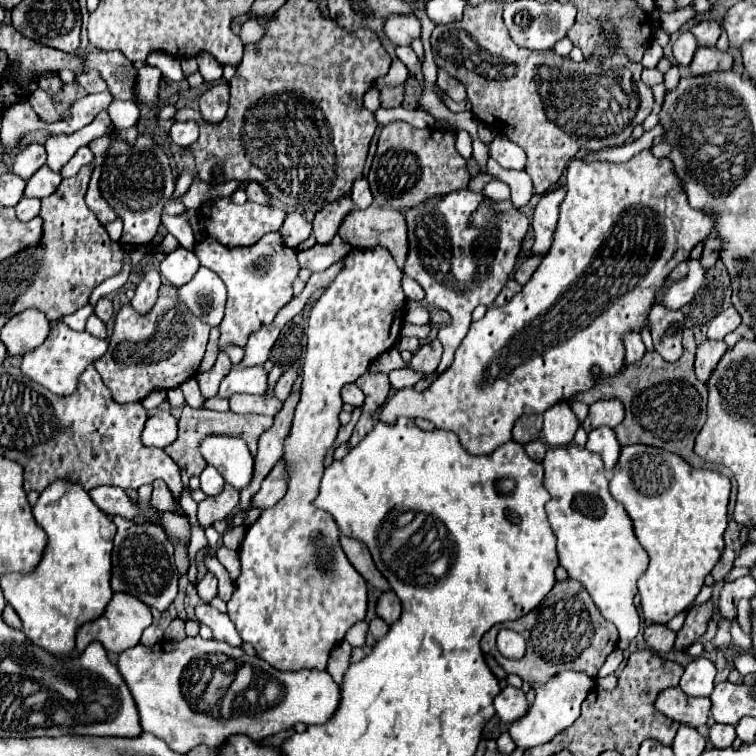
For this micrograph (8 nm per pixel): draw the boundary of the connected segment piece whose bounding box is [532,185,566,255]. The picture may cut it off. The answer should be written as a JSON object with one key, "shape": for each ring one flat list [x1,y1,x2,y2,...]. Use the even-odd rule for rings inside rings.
{"shape":[[560,185,552,191,546,191,540,195,534,217,532,217,532,229,534,229,534,255,544,255,552,245,552,233,556,229,558,221,558,205,564,199,566,185]]}

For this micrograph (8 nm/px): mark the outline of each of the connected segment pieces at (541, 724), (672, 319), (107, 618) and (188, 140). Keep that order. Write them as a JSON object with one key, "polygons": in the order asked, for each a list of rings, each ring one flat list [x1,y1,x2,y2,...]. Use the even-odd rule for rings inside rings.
{"polygons":[[[576,671,556,673,546,685,534,687,536,699,534,699,528,715,522,717,522,721,516,721,516,723,510,725,510,737,516,743,516,747,532,749,540,743,550,741,556,733,570,727,578,719,580,703,584,701,584,697,588,695,588,691,592,687,594,687,594,681,590,677,586,677,584,673,576,673]],[[656,303,650,311,650,327,656,351,666,361,676,361,684,347,682,347,682,331,686,325,686,315,678,311,670,311,668,307]],[[114,593,112,601,104,609,104,613,96,621,92,621,88,625,82,625,82,629,78,631,78,635,76,635,76,651,82,653,88,647,88,643,100,641,106,651,110,651,114,655,120,655,124,649,130,649,132,645,140,643,142,631,150,623,152,623,152,613,150,613,148,605,144,605,138,597,134,597,130,593]],[[194,121,172,125,172,141,178,147,190,147,196,139,198,139,198,125]]]}

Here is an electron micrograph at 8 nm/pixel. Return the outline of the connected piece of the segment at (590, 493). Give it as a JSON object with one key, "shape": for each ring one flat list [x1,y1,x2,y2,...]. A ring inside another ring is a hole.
{"shape":[[564,445,550,447,542,465,544,487,550,493,546,515,558,541,560,565,588,589,602,617,618,627,620,639,632,641,640,629,640,617,632,599,638,593,636,583,648,567,648,553,636,539,626,509,608,491,602,459,584,447]]}

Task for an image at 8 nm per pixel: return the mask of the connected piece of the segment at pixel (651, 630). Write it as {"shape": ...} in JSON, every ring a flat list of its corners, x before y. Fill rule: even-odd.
{"shape":[[650,625,650,627,644,631,644,641,646,641,646,645,648,645,652,651,660,653,660,655,664,655,664,653,668,653,668,651,672,649,674,637,676,637,676,633,670,631,670,629,664,627,664,625]]}

